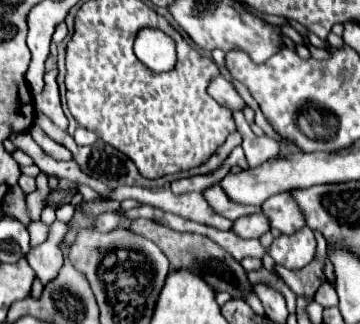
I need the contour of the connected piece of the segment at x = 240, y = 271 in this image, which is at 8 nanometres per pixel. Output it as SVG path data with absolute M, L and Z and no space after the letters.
M136 219L130 227L130 231L152 239L156 245L160 245L160 249L164 249L166 257L172 261L172 271L178 267L188 267L192 271L196 271L200 277L204 277L216 291L226 291L232 295L232 299L244 299L246 293L254 293L254 285L248 281L244 267L232 257L228 255L224 249L220 249L220 245L212 243L208 237L204 235L196 235L196 233L178 233L174 229L168 229L156 221L150 219Z

